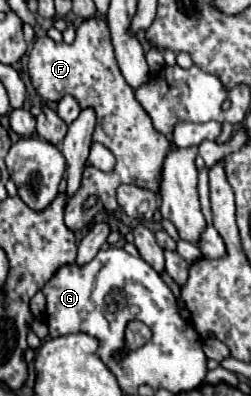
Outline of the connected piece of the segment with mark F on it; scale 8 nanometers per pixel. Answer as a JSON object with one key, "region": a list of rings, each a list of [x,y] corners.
{"region":[[[91,17],[83,21],[77,29],[75,43],[55,43],[49,37],[41,37],[33,43],[31,55],[29,55],[29,77],[37,93],[47,101],[55,103],[63,95],[73,95],[81,107],[95,107],[97,111],[97,127],[93,133],[93,141],[103,143],[117,159],[115,169],[109,173],[103,173],[95,167],[85,167],[81,187],[77,193],[69,199],[69,207],[65,207],[65,223],[69,229],[79,231],[85,225],[91,225],[95,215],[91,209],[85,209],[85,201],[89,195],[97,195],[105,209],[113,209],[113,191],[121,183],[131,183],[143,189],[149,189],[157,193],[157,187],[161,183],[161,167],[163,159],[169,153],[169,141],[165,135],[161,135],[153,123],[147,111],[141,107],[141,103],[135,99],[133,89],[123,79],[119,65],[115,61],[113,45],[109,27],[103,19]]]}

